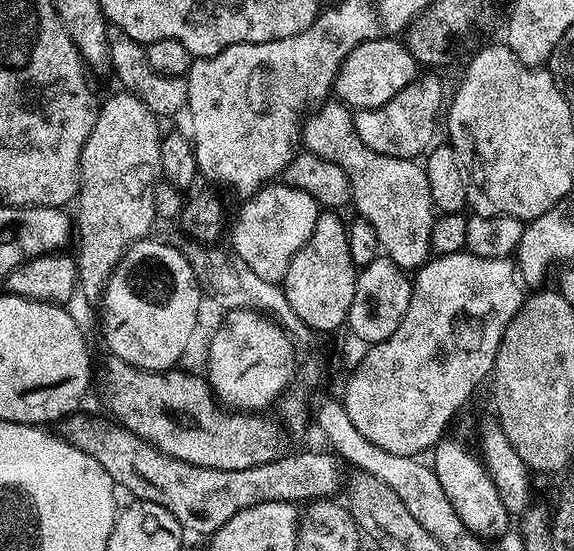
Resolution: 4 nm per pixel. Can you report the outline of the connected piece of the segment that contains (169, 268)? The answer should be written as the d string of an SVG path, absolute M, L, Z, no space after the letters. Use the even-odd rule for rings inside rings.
M155 237L139 239L113 269L101 300L103 335L107 338L110 354L142 371L166 373L172 370L195 335L195 326L199 323L199 291L201 295L201 284L178 246L158 243Z

